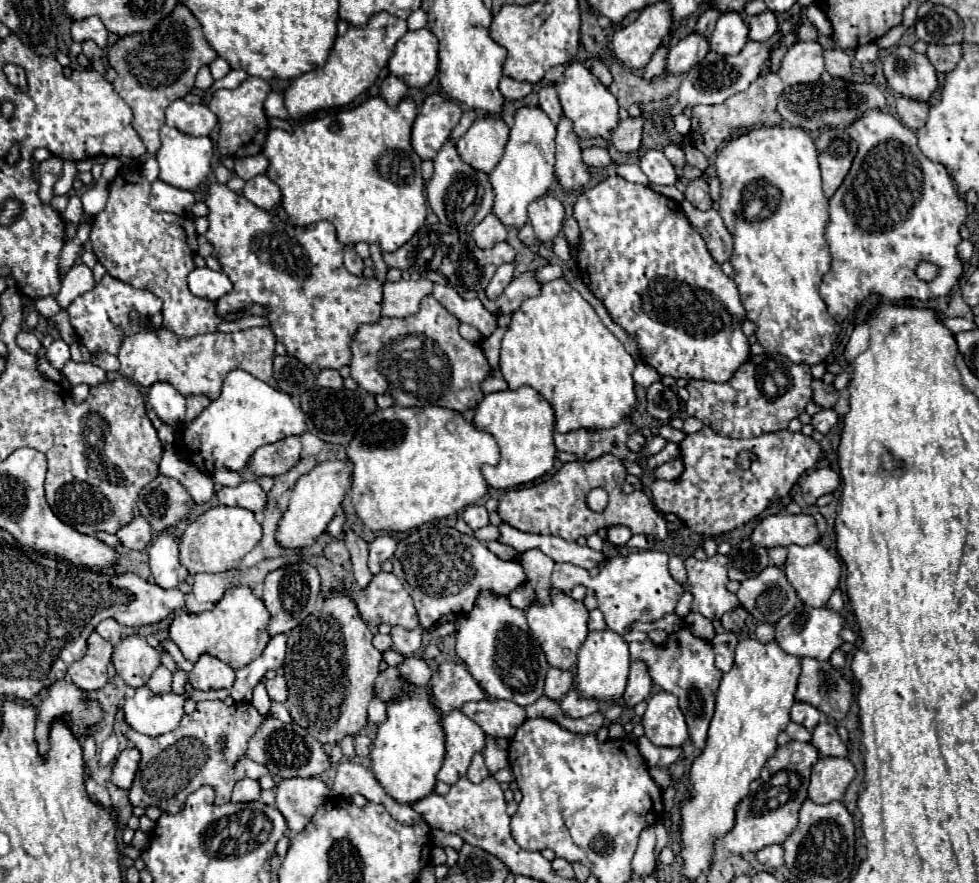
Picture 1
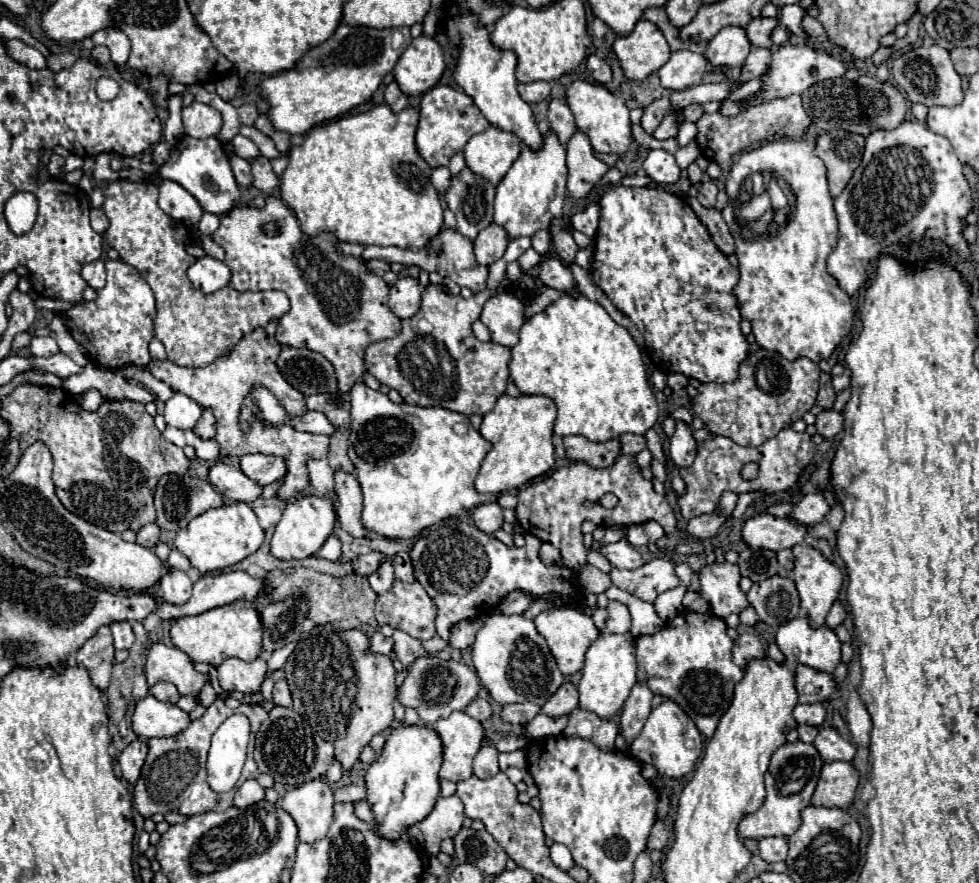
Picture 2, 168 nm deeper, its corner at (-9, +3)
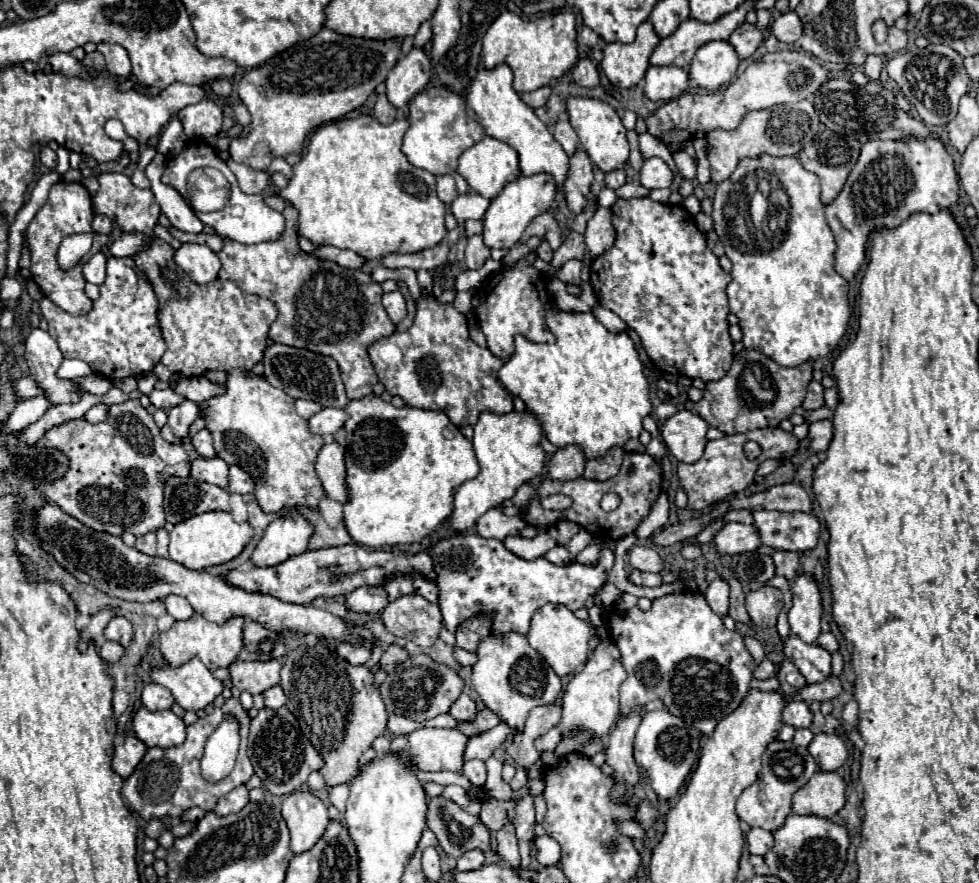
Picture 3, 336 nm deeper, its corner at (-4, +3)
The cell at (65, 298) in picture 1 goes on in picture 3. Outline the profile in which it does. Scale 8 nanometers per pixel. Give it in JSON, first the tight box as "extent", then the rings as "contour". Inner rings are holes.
{"extent":[84,252,106,284],"contour":[[[102,252],[94,254],[86,264],[84,264],[84,278],[92,284],[102,284],[106,278],[106,256]]]}

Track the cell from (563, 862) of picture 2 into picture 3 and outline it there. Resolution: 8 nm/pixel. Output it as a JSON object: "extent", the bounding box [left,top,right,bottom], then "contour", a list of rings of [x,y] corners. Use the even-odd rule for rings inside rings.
{"extent":[532,836,560,866],"contour":[[[550,836],[534,838],[532,850],[534,850],[536,860],[538,860],[542,866],[554,866],[554,864],[558,864],[558,860],[560,860],[560,844],[556,844],[556,840],[552,840]]]}

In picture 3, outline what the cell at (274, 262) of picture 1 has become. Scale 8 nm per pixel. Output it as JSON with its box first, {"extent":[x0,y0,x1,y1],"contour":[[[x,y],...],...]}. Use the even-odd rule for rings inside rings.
{"extent":[218,204,396,398],"contour":[[[288,204],[282,214],[288,222],[288,238],[258,246],[224,240],[224,248],[218,252],[222,262],[218,276],[236,282],[244,292],[272,300],[278,308],[278,320],[272,322],[268,336],[278,344],[332,356],[340,366],[348,398],[364,398],[372,394],[372,386],[378,382],[368,348],[376,340],[392,336],[396,328],[380,302],[382,288],[360,270],[340,268],[302,252],[298,248],[296,208]]]}

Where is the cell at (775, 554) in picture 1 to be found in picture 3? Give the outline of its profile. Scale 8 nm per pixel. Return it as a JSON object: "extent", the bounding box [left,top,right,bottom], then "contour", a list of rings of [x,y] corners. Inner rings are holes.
{"extent":[772,552,800,580],"contour":[[[774,552],[772,560],[778,576],[784,576],[786,580],[794,580],[798,576],[798,568],[800,568],[798,552]]]}

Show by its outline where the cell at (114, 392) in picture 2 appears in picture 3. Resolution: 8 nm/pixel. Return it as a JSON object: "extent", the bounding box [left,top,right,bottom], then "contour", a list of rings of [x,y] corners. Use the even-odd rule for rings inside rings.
{"extent":[150,388,186,408],"contour":[[[166,388],[166,390],[154,390],[150,394],[150,402],[156,406],[156,408],[172,408],[176,404],[182,404],[186,398],[180,396],[178,392]]]}

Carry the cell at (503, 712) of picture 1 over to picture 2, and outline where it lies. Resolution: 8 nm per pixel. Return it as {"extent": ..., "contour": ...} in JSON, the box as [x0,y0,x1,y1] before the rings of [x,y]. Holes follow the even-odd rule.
{"extent":[465,698,493,722],"contour":[[[475,698],[475,700],[465,708],[465,714],[469,714],[469,716],[473,716],[475,720],[483,722],[483,720],[487,720],[487,718],[493,714],[493,708],[491,708],[491,704],[489,704],[487,700]]]}

